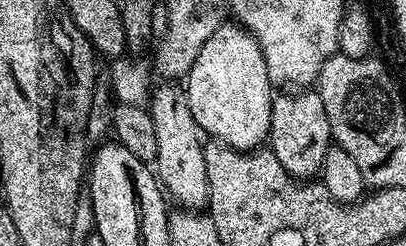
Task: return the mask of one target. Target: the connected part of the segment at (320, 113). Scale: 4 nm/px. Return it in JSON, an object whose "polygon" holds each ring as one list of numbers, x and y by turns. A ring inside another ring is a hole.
{"polygon":[[297,89,292,93,274,94,267,147,279,157,279,165,283,165,289,175,302,181,312,180,321,170,332,137,323,97,316,90]]}

